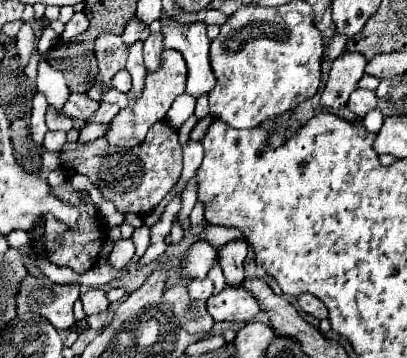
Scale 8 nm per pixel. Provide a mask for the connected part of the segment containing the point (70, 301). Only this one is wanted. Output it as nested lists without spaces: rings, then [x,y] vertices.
[[[28,274],[22,280],[22,284],[20,284],[16,308],[18,308],[18,314],[24,314],[24,312],[40,312],[40,316],[44,316],[54,328],[68,330],[74,324],[72,306],[76,302],[78,294],[80,294],[80,286],[60,286],[60,284],[54,284],[52,280],[48,280],[46,276],[38,278],[38,276]]]

